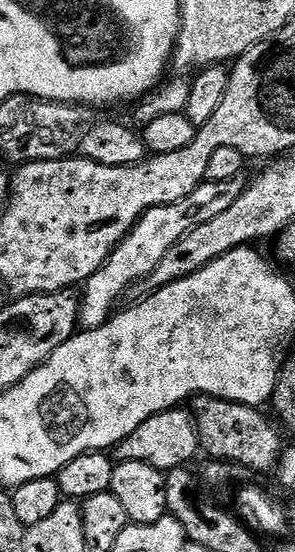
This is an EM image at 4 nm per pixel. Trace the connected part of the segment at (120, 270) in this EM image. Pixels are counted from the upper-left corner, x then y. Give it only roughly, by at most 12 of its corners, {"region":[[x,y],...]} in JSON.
{"region":[[202,181],[151,207],[80,290],[82,330],[157,270],[195,227],[239,199],[246,182]]}

